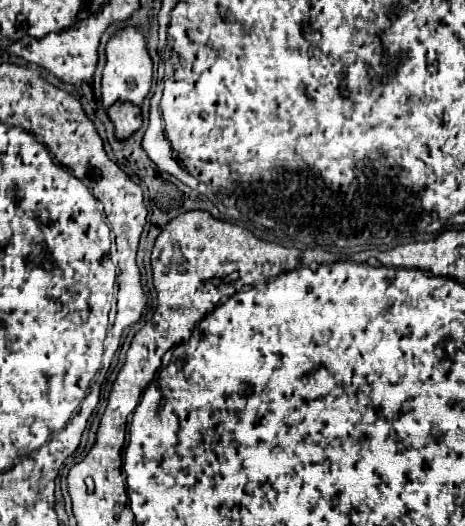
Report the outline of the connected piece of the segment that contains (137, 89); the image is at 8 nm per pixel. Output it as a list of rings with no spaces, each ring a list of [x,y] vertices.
[[[124,29],[106,45],[106,67],[102,75],[102,109],[108,111],[112,103],[142,105],[152,85],[152,59],[146,51],[146,39],[136,29]]]

